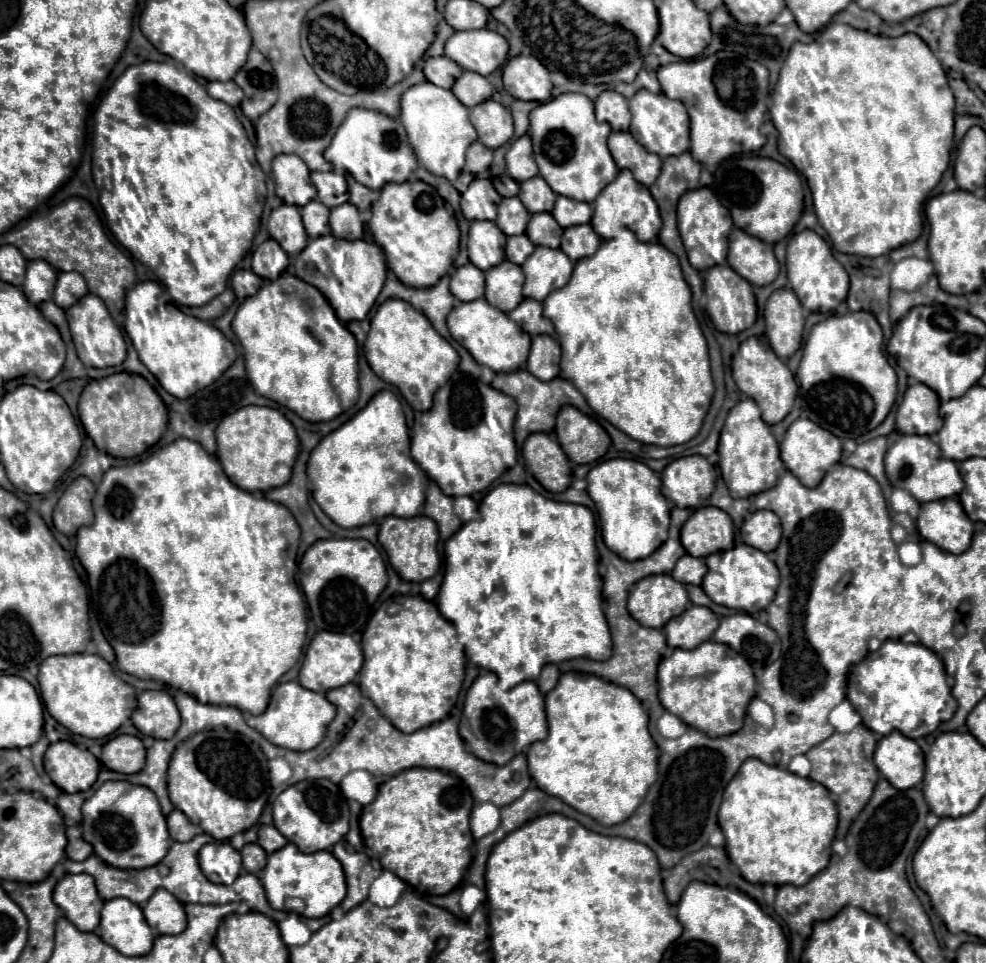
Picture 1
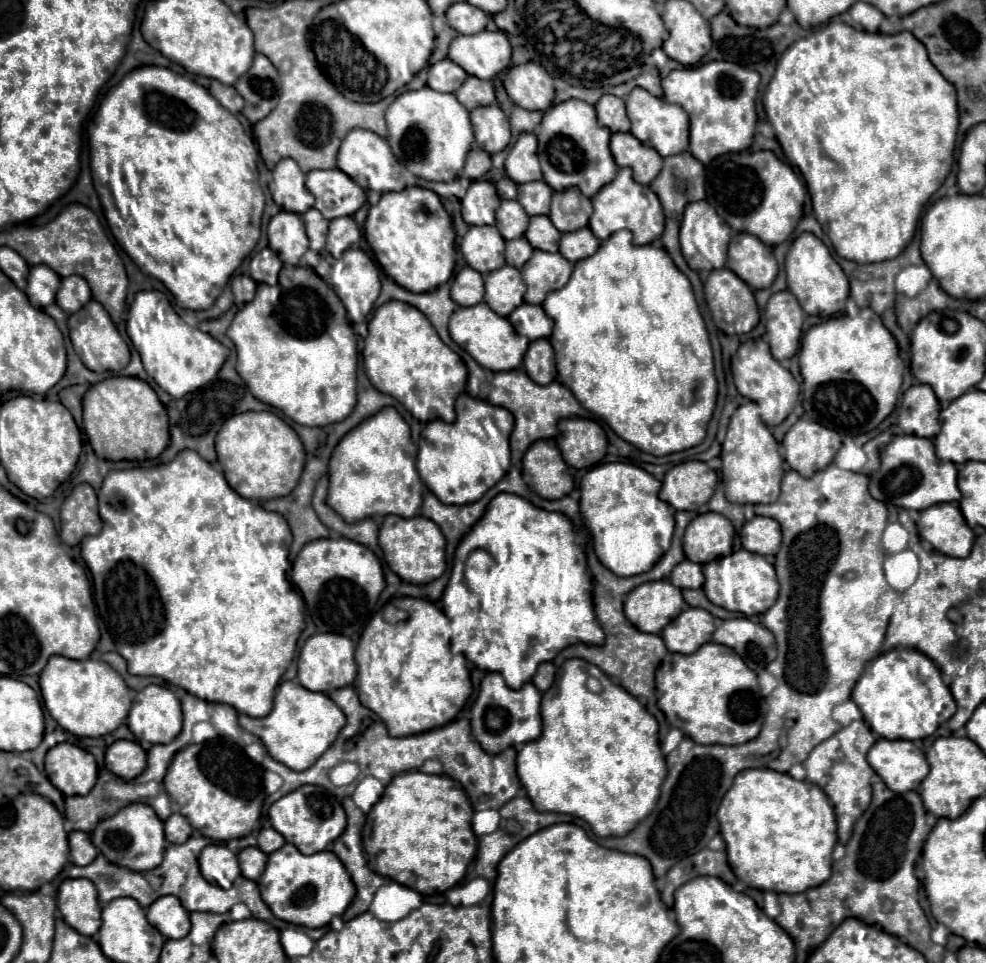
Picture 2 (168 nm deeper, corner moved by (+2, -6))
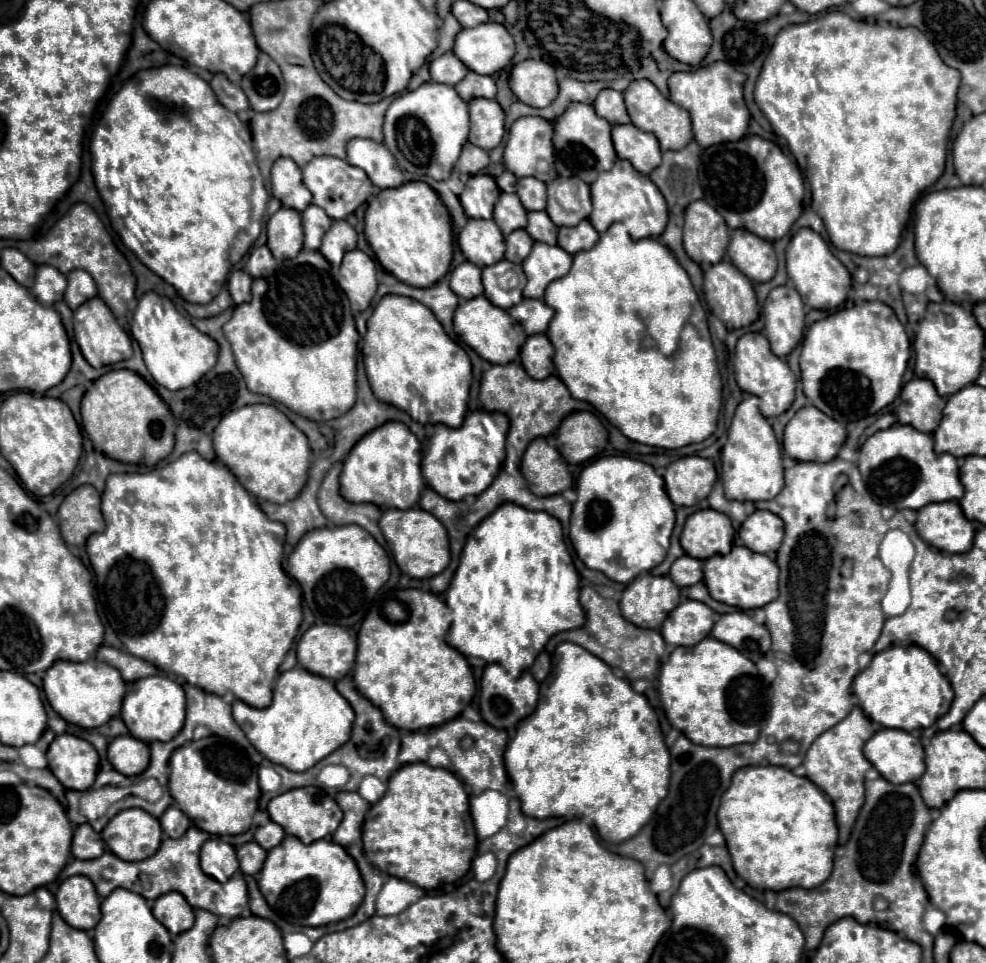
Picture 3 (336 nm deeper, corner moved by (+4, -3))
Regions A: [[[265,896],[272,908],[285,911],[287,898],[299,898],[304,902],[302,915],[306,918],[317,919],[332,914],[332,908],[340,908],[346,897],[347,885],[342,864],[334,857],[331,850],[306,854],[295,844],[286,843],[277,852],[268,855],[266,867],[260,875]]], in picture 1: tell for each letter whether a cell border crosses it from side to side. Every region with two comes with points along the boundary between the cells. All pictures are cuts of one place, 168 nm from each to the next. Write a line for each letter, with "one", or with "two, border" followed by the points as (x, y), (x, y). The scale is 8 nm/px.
A: one

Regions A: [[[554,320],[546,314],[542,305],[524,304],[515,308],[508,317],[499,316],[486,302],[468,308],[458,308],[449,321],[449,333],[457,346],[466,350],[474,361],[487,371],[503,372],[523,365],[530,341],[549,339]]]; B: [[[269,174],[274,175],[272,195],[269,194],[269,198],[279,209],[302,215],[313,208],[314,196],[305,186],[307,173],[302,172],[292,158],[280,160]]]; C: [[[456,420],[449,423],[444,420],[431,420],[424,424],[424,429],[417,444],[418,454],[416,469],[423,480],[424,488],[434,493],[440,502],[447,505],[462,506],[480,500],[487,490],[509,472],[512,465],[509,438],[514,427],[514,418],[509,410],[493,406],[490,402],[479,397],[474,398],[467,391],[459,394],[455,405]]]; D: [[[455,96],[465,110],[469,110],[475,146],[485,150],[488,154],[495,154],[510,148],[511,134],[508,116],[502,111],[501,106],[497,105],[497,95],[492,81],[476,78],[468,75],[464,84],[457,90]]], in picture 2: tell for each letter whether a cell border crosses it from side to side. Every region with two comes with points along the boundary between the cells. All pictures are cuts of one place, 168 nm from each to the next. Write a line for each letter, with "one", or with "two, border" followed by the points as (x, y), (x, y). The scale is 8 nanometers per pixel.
A: two, border (507, 317), (515, 330), (529, 341)
B: one
C: one
D: two, border (496, 104), (479, 105), (469, 111)

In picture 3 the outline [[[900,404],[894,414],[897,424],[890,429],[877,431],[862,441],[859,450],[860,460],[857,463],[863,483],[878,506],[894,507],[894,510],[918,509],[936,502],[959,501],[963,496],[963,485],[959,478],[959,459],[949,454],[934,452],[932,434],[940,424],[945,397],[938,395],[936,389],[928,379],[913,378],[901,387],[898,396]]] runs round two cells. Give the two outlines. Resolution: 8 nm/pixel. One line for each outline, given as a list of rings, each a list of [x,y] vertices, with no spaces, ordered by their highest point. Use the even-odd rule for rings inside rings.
[[[913,378],[901,387],[900,404],[894,414],[897,424],[933,434],[942,419],[945,397],[938,395],[928,379]]]
[[[895,424],[864,439],[858,450],[860,460],[857,467],[863,483],[873,502],[880,507],[917,511],[930,503],[959,501],[963,496],[959,459],[953,455],[935,453],[931,434],[922,433],[911,426]]]

